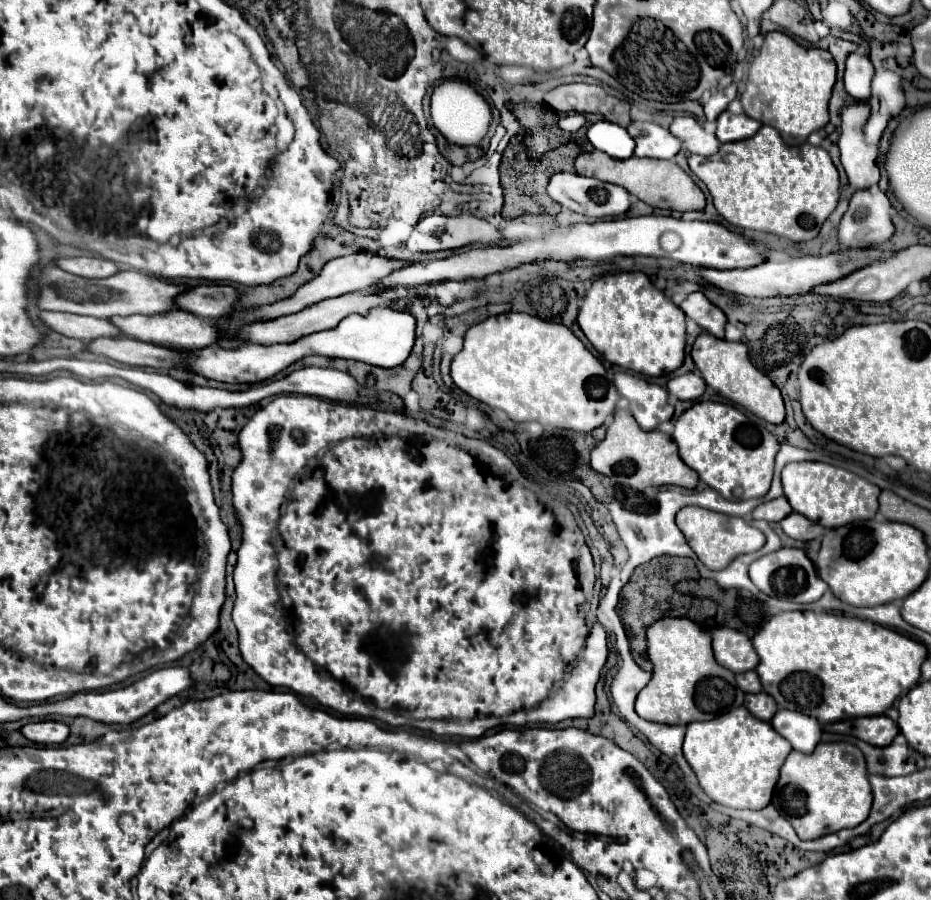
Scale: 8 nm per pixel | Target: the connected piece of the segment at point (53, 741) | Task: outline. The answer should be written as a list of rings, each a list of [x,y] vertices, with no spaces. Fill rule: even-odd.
[[[37,721],[37,723],[27,723],[21,733],[35,741],[35,743],[45,743],[45,745],[57,745],[63,743],[69,735],[69,727],[59,721]]]

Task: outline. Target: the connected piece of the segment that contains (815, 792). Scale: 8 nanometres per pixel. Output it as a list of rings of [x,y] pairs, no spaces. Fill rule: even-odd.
[[[845,741],[819,743],[809,755],[791,751],[781,767],[781,777],[773,793],[773,805],[783,811],[803,841],[817,839],[839,829],[857,827],[869,817],[871,801],[873,795],[867,781],[865,757],[855,745]]]

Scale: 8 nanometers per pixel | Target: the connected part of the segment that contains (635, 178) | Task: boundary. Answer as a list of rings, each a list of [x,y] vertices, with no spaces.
[[[603,151],[581,153],[575,159],[575,169],[583,177],[595,177],[607,183],[615,183],[625,187],[631,195],[639,197],[651,207],[669,209],[669,211],[701,211],[705,207],[705,195],[695,185],[695,181],[675,163],[675,161],[661,161],[661,159],[613,159]]]

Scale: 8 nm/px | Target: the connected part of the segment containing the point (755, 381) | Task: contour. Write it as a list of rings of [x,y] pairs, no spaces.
[[[703,333],[695,339],[691,357],[693,357],[697,369],[701,371],[705,383],[711,389],[715,389],[723,397],[731,399],[733,403],[741,405],[743,409],[751,411],[753,415],[757,415],[759,419],[763,419],[767,423],[783,423],[785,405],[783,405],[781,391],[773,385],[773,381],[767,375],[763,375],[757,367],[753,367],[753,363],[749,361],[749,355],[747,355],[747,347],[743,343],[739,343],[739,341],[731,343],[725,339],[717,339],[709,333]]]

